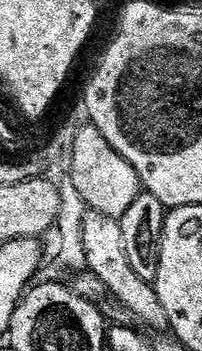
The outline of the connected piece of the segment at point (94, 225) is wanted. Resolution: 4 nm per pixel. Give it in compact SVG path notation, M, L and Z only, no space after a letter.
M88 211L82 223L82 241L85 245L87 272L93 273L102 283L102 287L106 287L109 298L118 302L133 322L141 321L136 323L145 330L153 329L156 335L167 334L168 316L166 311L162 311L162 299L158 299L155 284L141 279L130 264L130 258L126 256L126 239L122 236L119 220L110 215Z

